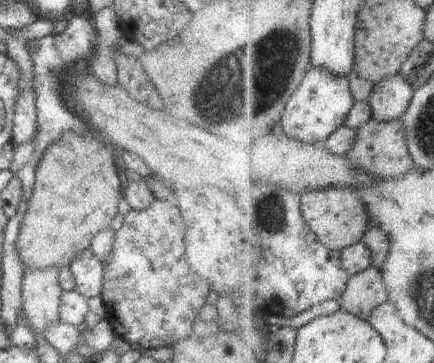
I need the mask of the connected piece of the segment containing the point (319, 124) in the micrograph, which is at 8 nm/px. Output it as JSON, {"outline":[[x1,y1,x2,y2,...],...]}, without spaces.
{"outline":[[314,67,302,81,300,88,294,93,294,96,289,100,287,107,285,108,283,118,280,121,283,126,282,135,296,140,308,143,325,143,327,140,337,132,340,127,344,127,350,113,353,111,354,105,357,101,352,94,352,86,350,86,350,75,348,77,337,77,327,70]]}

